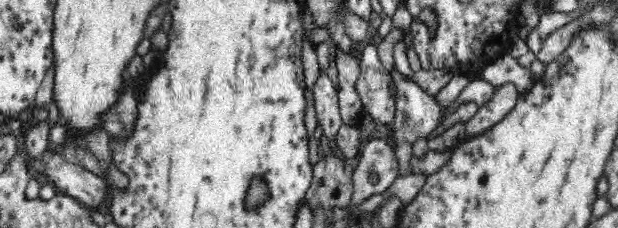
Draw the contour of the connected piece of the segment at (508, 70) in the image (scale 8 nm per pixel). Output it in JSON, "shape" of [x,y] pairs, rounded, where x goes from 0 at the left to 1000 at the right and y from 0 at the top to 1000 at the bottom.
{"shape":[[[825,241],[794,263],[780,298],[780,325],[769,333],[799,382],[830,364],[843,408],[853,399],[862,360],[864,329],[856,298],[841,289],[833,254]]]}

